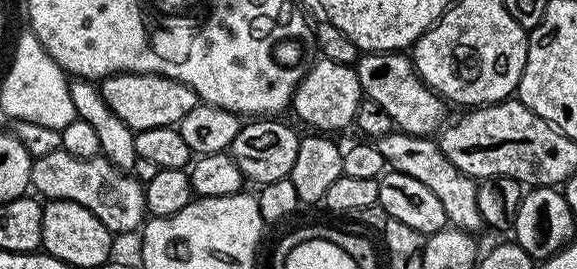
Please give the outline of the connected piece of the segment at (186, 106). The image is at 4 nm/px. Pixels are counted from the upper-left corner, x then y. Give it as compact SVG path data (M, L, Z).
M114 74L112 78L102 79L98 88L105 104L136 132L145 128L178 127L180 120L197 105L195 93L189 87L160 74Z

